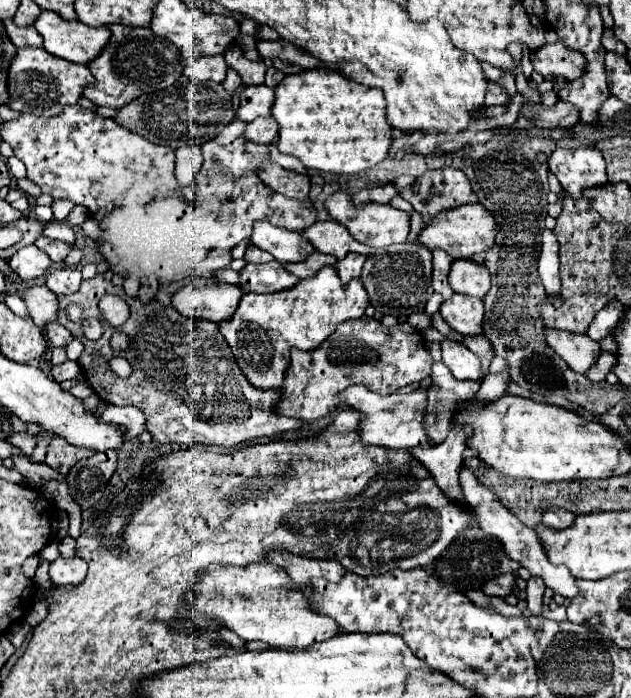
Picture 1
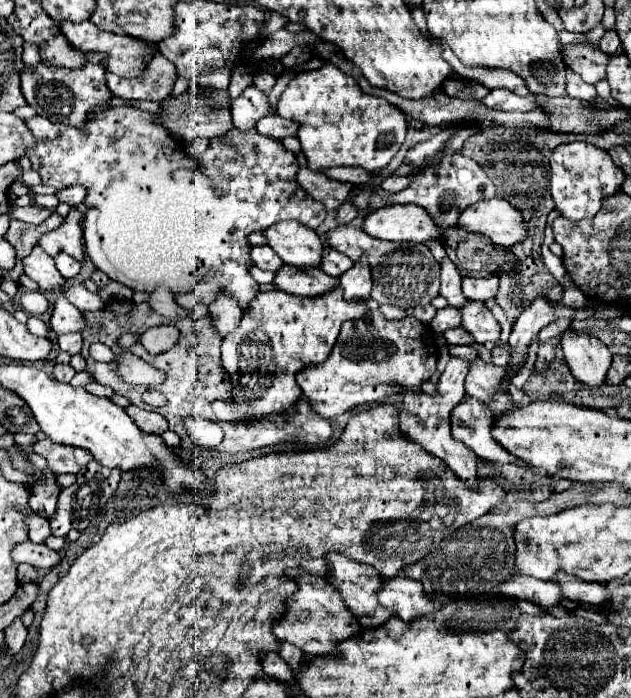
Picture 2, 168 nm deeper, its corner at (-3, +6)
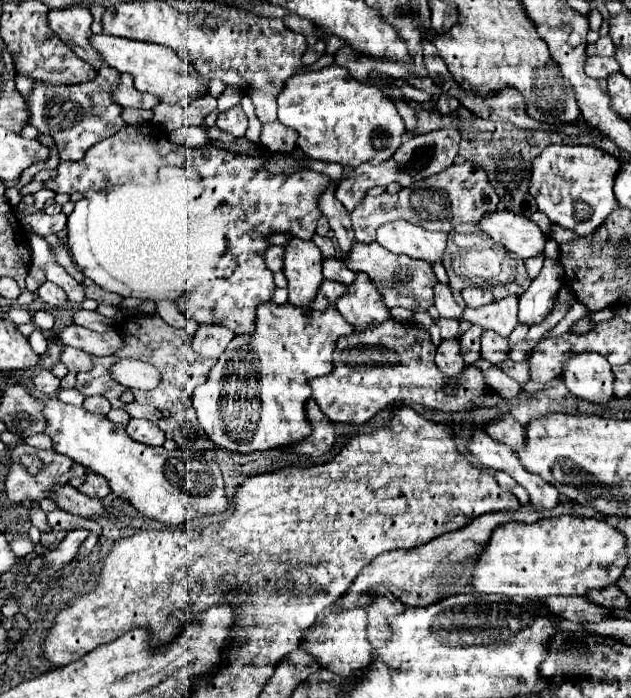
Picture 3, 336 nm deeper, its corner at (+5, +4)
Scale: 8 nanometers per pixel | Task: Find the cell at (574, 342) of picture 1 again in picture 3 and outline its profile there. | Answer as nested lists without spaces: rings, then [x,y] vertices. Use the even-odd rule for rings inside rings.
[[[598,353],[574,355],[568,359],[562,377],[570,393],[584,401],[608,403],[614,399],[614,373],[610,363]]]

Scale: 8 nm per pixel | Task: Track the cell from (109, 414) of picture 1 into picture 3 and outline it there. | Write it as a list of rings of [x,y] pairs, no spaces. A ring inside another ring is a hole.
[[[130,419],[126,433],[130,439],[144,443],[144,445],[162,445],[164,443],[164,433],[150,421],[140,421],[140,419]]]

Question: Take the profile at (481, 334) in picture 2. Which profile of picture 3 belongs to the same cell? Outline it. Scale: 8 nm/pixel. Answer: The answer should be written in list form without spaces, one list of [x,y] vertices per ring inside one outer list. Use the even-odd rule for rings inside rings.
[[[484,329],[484,333],[482,333],[482,359],[488,361],[490,365],[498,367],[500,363],[504,363],[508,359],[508,355],[510,355],[508,337],[500,337],[492,329]]]

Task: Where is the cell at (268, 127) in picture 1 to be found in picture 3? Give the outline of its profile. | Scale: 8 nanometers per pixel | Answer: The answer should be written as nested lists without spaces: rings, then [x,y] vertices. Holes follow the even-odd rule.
[[[278,121],[264,123],[260,143],[276,153],[292,153],[296,149],[296,131],[280,125]]]

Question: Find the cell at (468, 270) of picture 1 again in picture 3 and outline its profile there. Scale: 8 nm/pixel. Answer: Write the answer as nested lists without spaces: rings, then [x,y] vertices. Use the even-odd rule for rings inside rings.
[[[468,287],[468,291],[462,291],[462,299],[466,301],[466,307],[474,307],[474,309],[494,303],[492,291],[482,287]]]

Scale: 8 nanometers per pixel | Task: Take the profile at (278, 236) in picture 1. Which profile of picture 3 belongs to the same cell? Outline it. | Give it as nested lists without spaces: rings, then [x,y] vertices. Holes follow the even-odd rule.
[[[292,239],[286,245],[284,275],[288,277],[288,303],[310,311],[312,299],[324,281],[320,249],[312,241]]]

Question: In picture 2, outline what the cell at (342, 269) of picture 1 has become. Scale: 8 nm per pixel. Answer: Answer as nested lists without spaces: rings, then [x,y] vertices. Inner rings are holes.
[[[360,257],[360,261],[356,261],[352,269],[348,269],[348,273],[340,277],[340,285],[344,289],[344,299],[362,299],[362,301],[370,299],[372,279],[370,279],[368,261]]]

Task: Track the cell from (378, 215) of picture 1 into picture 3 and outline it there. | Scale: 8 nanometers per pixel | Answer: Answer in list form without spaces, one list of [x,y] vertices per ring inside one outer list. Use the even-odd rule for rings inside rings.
[[[390,221],[378,229],[376,243],[396,255],[438,263],[444,257],[446,233],[432,233],[408,221]]]

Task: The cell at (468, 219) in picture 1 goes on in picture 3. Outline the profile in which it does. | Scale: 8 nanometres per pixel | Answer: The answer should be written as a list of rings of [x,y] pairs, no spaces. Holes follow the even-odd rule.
[[[498,209],[488,213],[478,223],[478,227],[486,235],[490,235],[496,243],[516,253],[520,259],[542,255],[544,243],[548,239],[532,219],[524,215],[516,215],[508,209]]]

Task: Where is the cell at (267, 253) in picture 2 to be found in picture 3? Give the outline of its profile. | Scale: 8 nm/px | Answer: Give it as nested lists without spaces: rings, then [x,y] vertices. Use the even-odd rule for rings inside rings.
[[[272,245],[266,251],[266,265],[274,273],[282,271],[282,267],[284,267],[284,247],[282,245]]]

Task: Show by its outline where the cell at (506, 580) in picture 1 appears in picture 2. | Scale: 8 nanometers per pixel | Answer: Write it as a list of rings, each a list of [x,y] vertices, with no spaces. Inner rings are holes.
[[[512,577],[498,585],[500,593],[512,599],[528,599],[532,603],[540,605],[556,605],[562,597],[562,591],[558,585],[552,585],[552,581],[540,581],[534,577]]]

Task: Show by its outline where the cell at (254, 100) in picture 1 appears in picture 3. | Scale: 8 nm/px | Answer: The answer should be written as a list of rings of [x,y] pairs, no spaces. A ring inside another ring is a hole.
[[[238,105],[238,107],[232,107],[232,109],[228,109],[228,111],[224,111],[224,113],[218,115],[216,127],[218,127],[220,131],[232,133],[234,137],[244,137],[246,127],[248,127],[248,119],[246,119],[242,107]]]

